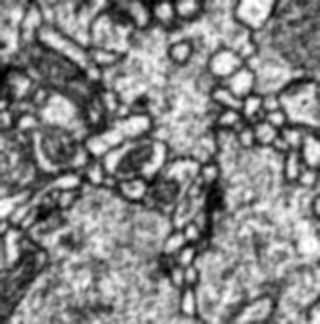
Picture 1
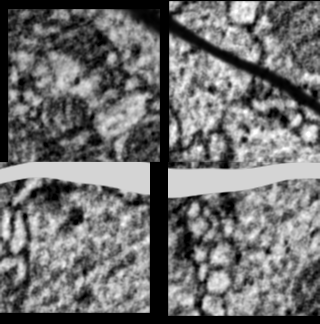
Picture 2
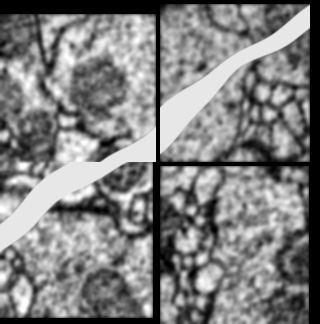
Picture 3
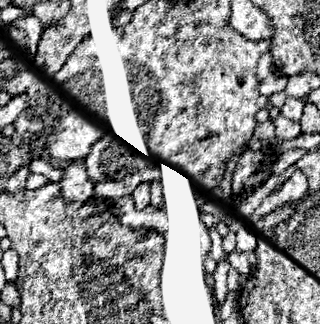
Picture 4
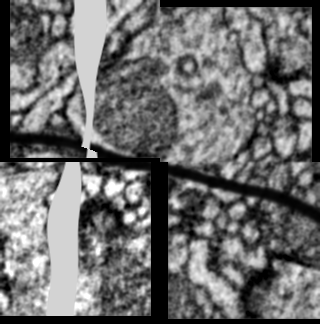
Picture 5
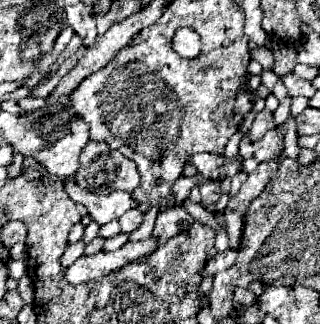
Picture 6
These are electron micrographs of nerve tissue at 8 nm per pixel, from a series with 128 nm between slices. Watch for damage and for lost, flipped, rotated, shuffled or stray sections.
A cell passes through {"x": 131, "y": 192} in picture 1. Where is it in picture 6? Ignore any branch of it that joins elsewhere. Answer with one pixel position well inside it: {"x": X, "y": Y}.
{"x": 133, "y": 219}

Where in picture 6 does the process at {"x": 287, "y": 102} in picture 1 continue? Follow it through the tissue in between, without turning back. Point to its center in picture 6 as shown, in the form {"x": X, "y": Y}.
{"x": 312, "y": 122}

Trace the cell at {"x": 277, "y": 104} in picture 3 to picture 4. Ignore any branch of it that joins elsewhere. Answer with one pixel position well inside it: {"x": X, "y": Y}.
{"x": 298, "y": 86}

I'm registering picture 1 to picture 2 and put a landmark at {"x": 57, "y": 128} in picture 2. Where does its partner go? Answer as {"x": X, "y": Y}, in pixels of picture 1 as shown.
{"x": 43, "y": 143}

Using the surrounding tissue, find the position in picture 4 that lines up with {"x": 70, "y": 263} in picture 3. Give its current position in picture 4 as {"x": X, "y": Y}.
{"x": 64, "y": 258}

